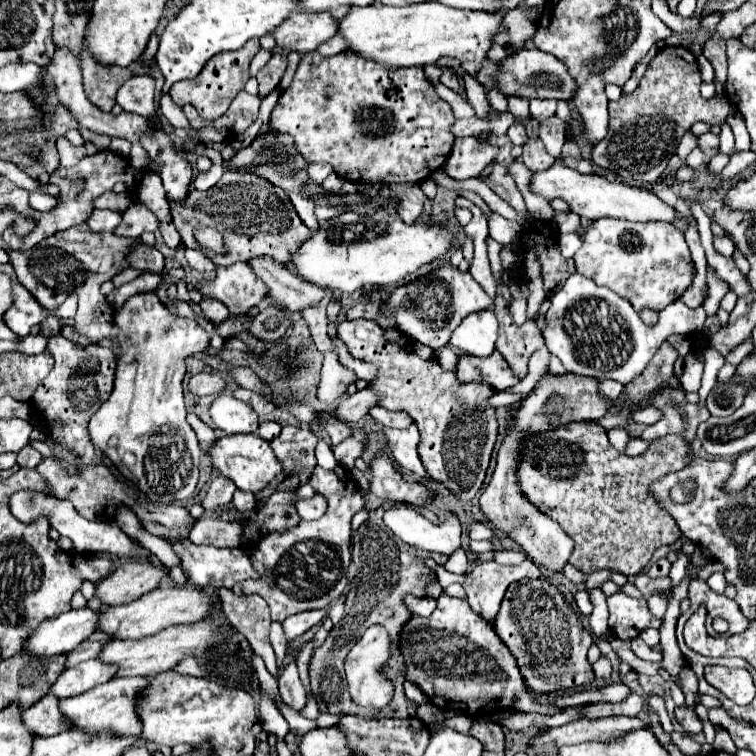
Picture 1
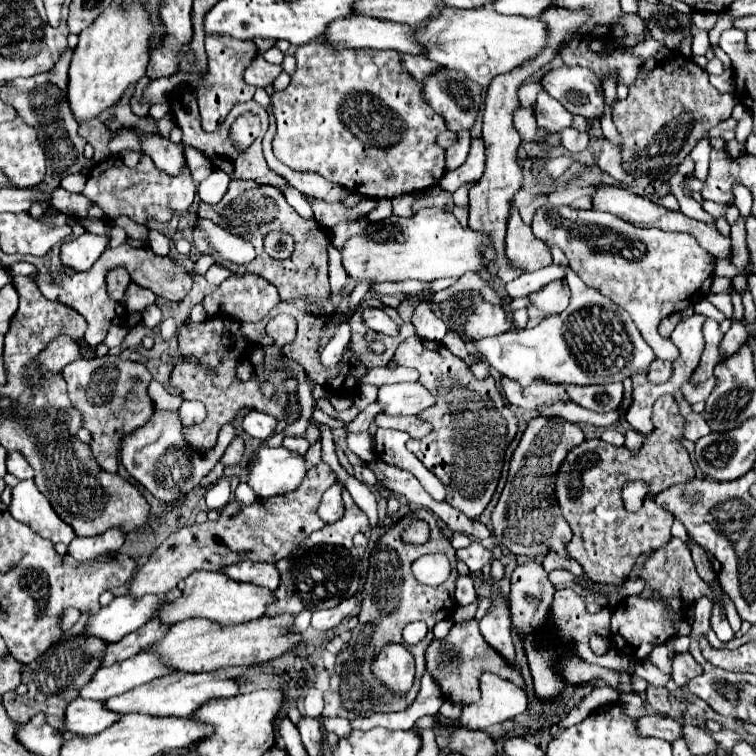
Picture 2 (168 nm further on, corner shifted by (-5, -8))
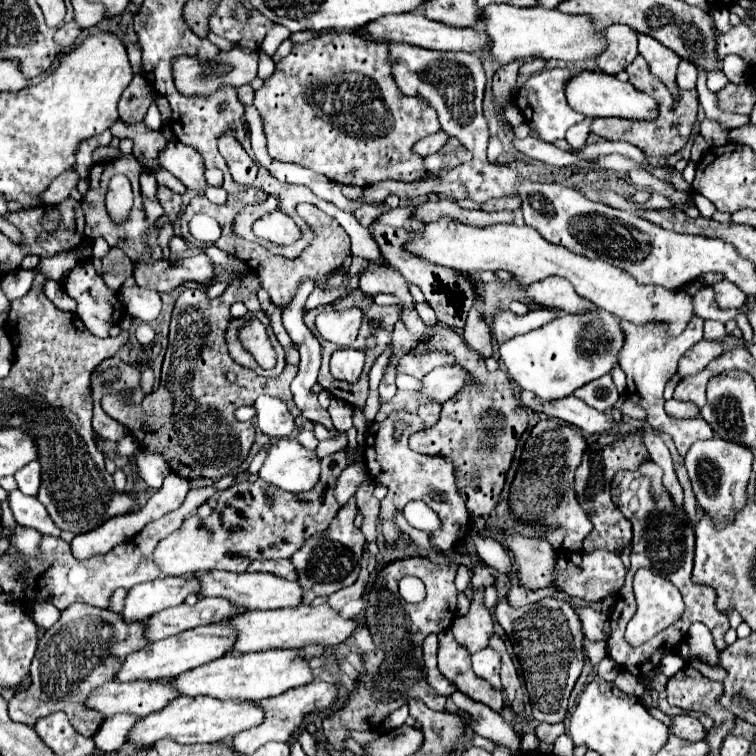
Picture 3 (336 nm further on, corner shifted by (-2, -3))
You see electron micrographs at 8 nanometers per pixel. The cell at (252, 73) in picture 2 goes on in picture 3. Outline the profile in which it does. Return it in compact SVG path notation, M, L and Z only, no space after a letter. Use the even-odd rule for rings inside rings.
M238 46L232 48L230 52L220 52L214 60L200 60L188 54L180 54L176 56L176 60L172 60L174 84L182 96L212 96L212 92L216 92L222 84L238 88L242 84L252 82L256 78L256 70L258 70L258 54L254 50Z

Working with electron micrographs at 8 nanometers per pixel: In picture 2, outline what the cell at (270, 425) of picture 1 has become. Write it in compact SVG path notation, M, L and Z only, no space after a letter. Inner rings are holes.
M285 437L283 443L281 443L285 449L289 451L295 451L299 455L305 455L307 449L309 449L309 441L305 437Z

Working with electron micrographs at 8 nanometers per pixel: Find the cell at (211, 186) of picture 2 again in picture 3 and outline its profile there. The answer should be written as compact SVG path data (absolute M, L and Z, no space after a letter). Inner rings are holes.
M208 186L204 190L204 196L214 204L226 204L226 200L228 200L228 192L224 188L214 188L214 186Z

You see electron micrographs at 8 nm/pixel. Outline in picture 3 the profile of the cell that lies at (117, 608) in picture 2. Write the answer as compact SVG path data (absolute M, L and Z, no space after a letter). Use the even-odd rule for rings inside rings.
M160 576L156 580L134 586L126 596L124 618L128 622L148 620L148 616L182 604L188 594L200 596L200 582L196 576Z

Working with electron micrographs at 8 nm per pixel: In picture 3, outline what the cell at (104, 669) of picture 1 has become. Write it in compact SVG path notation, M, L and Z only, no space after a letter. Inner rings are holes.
M208 624L208 626L198 626L186 632L180 632L176 636L158 640L156 644L146 646L144 650L138 650L126 658L122 664L116 680L126 682L126 680L136 680L136 678L146 678L146 680L156 680L164 676L180 676L180 672L188 672L200 664L208 664L212 660L218 660L220 656L226 656L232 650L232 644L236 642L236 630L222 626L222 624Z

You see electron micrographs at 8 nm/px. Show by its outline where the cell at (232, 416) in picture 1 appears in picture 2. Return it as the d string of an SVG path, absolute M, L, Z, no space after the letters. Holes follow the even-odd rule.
M249 411L241 421L243 433L261 441L265 441L275 431L275 425L277 425L277 419L261 411Z

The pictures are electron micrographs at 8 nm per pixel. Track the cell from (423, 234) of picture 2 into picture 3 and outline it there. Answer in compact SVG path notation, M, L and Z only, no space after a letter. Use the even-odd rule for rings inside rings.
M440 218L438 222L426 224L424 236L412 232L412 240L406 248L424 260L440 266L448 266L460 272L480 272L480 270L506 270L512 278L522 286L528 288L534 282L540 282L548 276L562 276L572 282L574 290L582 296L592 300L598 308L612 312L620 320L628 320L638 326L666 326L668 336L678 336L688 326L688 320L696 316L692 306L692 296L686 290L666 290L660 286L644 286L628 276L628 272L604 262L604 260L590 260L586 256L574 254L564 246L556 246L546 242L540 234L536 234L530 226L516 226L516 224L494 224L486 228L476 228L462 224L458 220Z

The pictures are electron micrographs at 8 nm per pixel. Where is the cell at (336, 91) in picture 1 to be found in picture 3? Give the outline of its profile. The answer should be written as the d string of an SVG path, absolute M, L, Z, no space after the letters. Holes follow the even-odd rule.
M324 32L322 36L306 42L306 44L294 44L292 52L282 58L278 64L276 64L276 70L270 78L264 80L262 88L256 90L256 98L254 98L254 106L256 110L260 112L262 116L262 124L264 124L264 134L266 134L266 148L268 148L268 154L270 158L274 160L280 160L280 162L294 162L294 164L300 164L304 168L310 168L314 172L320 172L324 176L328 176L332 182L338 182L338 184L352 184L352 186L370 186L374 182L380 182L380 180L398 180L398 182L414 182L418 180L420 176L426 174L424 170L424 158L422 156L416 156L412 152L412 146L414 142L418 142L420 138L426 138L434 132L440 130L440 122L438 122L438 114L434 108L430 108L428 104L422 104L420 98L410 98L410 96L404 96L392 74L390 74L392 66L390 66L390 60L388 60L388 46L380 44L380 42L366 42L366 40L360 40L356 34L352 32Z

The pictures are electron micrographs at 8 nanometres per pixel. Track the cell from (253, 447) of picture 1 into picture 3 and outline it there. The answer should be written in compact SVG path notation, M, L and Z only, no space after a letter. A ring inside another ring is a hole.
M280 438L270 446L258 476L288 492L308 492L320 480L320 458L296 438Z

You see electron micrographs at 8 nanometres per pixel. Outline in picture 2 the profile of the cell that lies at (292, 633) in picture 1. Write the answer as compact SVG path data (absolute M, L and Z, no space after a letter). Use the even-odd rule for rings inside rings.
M325 609L325 611L315 611L313 619L311 619L311 627L317 631L327 631L335 625L339 625L343 619L343 615L339 613L339 609Z

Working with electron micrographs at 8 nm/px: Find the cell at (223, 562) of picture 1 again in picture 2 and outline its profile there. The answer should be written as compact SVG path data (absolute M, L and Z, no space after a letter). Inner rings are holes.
M241 561L235 565L229 565L223 575L231 577L233 581L239 583L251 583L251 585L261 585L271 591L277 589L279 585L279 573L275 565L271 563L255 563L255 561Z

